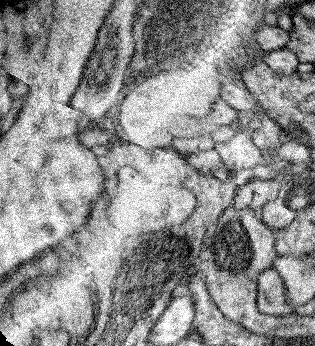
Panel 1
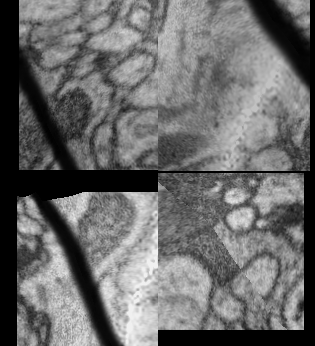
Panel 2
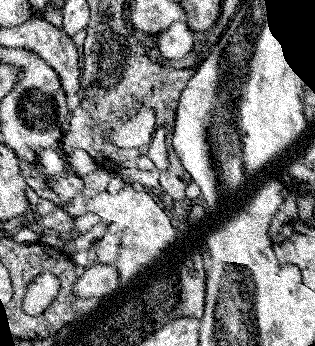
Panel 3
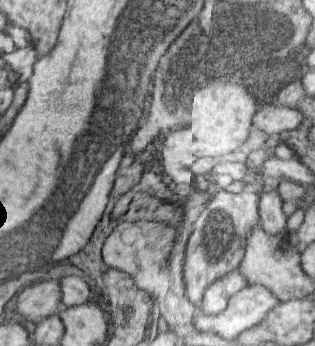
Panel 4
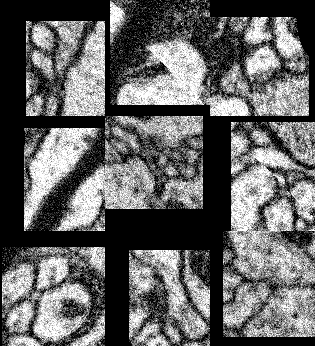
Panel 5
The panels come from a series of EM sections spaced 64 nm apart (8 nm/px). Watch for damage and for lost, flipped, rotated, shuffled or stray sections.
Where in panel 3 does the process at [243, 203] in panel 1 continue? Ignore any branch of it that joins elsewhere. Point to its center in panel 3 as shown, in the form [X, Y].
[51, 160]

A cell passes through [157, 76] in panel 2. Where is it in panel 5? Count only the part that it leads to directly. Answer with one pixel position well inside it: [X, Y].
[308, 196]

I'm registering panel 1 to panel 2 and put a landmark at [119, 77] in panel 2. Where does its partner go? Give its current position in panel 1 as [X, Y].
[272, 213]

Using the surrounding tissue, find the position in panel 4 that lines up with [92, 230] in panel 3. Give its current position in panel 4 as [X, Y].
[257, 162]

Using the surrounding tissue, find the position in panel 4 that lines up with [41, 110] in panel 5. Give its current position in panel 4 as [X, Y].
[6, 103]

